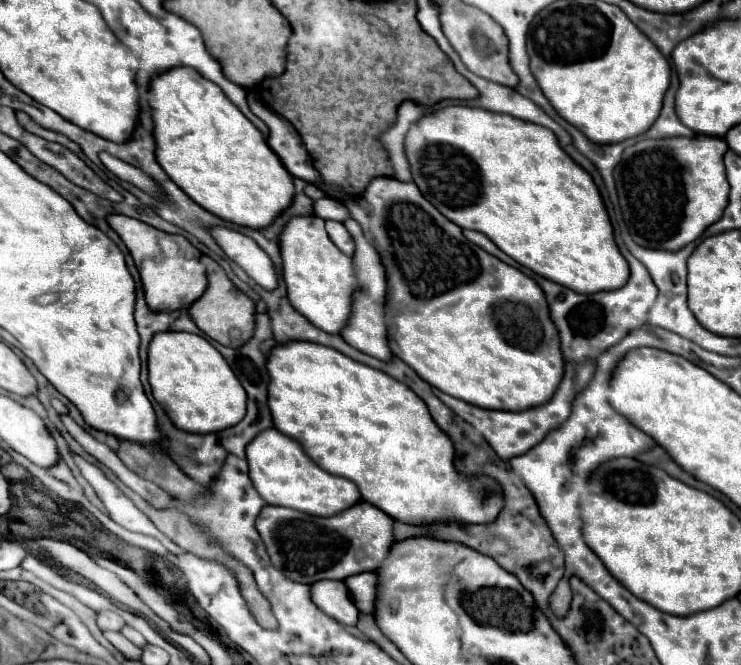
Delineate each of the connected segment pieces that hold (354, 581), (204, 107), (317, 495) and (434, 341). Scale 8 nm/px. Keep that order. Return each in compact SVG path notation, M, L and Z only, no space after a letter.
M362 572L356 576L348 576L344 580L348 586L348 592L360 612L374 612L374 598L376 598L376 576L374 572Z
M180 66L180 68L174 68L174 70L168 70L168 72L160 72L152 78L152 84L150 84L150 90L148 94L142 98L150 110L152 110L152 122L154 122L154 140L156 140L156 160L162 164L162 170L196 202L200 204L202 208L206 208L208 212L220 216L222 220L228 220L228 222L234 222L238 226L250 226L250 228L262 228L262 226L268 226L284 208L290 206L292 202L292 196L294 196L294 186L292 186L292 176L288 174L288 170L280 164L280 158L268 148L264 136L260 132L256 132L256 128L250 124L250 120L224 96L224 92L212 84L210 80L204 80L204 76L200 76L200 72L196 72L194 68L188 68L188 66Z
M274 428L260 432L248 444L246 460L250 466L250 480L254 488L272 506L296 508L312 516L332 516L360 500L360 492L354 482L322 470L304 454L302 446L296 440L284 436Z
M380 176L380 178L374 178L368 184L368 188L362 192L362 196L358 196L358 198L346 196L346 198L342 198L342 204L350 210L350 216L362 226L364 236L376 248L376 252L380 254L382 264L384 264L384 268L388 272L388 294L386 294L386 316L390 318L390 324L388 324L388 346L390 346L394 356L404 360L428 384L436 386L442 392L448 392L454 398L460 398L460 400L468 402L468 404L476 404L478 408L524 410L524 408L532 408L536 404L544 404L544 402L548 402L552 398L552 392L560 384L560 378L562 378L562 372L564 372L564 358L562 358L562 352L560 352L560 340L558 340L556 326L550 320L550 312L548 312L548 304L546 304L544 292L540 290L540 286L532 278L528 278L518 268L504 264L496 256L490 256L486 250L482 250L480 246L476 246L470 240L466 240L462 236L462 230L454 222L450 222L446 216L442 216L422 196L422 192L418 190L418 186L414 182L400 182L396 178Z

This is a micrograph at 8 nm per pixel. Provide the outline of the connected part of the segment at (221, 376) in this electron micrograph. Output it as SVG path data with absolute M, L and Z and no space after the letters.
M160 332L148 348L148 382L152 396L172 424L190 434L222 432L246 414L246 392L222 354L202 336L190 332Z

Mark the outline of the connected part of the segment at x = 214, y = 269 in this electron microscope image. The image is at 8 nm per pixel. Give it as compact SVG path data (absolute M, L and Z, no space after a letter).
M202 256L200 260L206 266L208 286L206 286L204 294L190 306L190 310L188 310L190 318L212 340L220 342L222 346L238 348L240 344L244 344L252 338L252 332L254 332L254 304L246 294L242 294L238 288L234 288L234 284L228 280L224 270L212 258Z

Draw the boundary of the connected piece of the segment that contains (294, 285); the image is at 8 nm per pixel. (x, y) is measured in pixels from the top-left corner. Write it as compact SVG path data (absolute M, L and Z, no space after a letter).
M318 216L290 218L278 236L278 244L290 304L316 328L338 334L348 320L352 288L356 282L352 272L352 258L340 254L340 250L330 242L324 230L324 220Z

